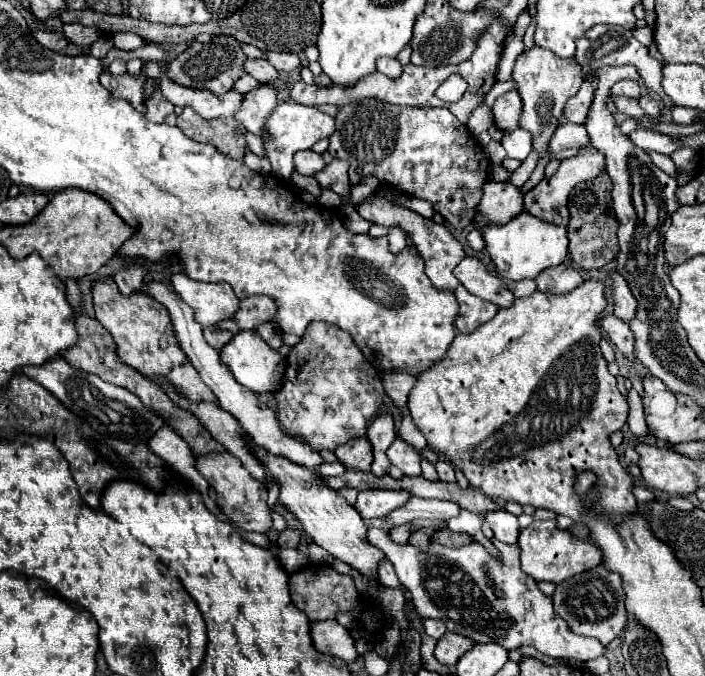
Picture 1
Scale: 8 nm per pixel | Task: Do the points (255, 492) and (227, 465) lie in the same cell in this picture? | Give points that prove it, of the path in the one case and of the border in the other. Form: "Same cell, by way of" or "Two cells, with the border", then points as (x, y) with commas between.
Same cell, by way of (242, 480)

